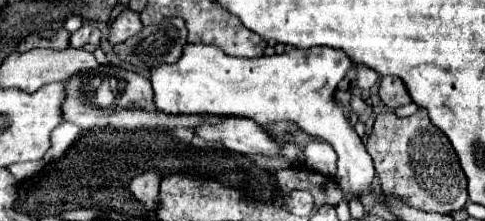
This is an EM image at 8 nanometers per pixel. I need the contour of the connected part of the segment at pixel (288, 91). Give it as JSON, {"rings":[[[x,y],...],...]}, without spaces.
{"rings":[[[186,44],[184,54],[176,64],[164,64],[158,68],[152,68],[152,86],[154,86],[154,104],[156,108],[164,110],[166,114],[220,114],[220,116],[242,116],[252,118],[260,126],[268,126],[272,122],[290,120],[298,124],[302,132],[306,132],[312,138],[320,138],[328,142],[336,154],[338,154],[338,174],[336,182],[346,192],[356,192],[358,196],[370,196],[372,194],[372,180],[374,180],[374,164],[370,154],[366,152],[360,136],[350,126],[344,112],[334,102],[334,92],[338,82],[346,76],[348,68],[354,62],[348,60],[348,54],[334,48],[292,48],[282,54],[274,56],[262,56],[262,58],[236,58],[224,54],[218,46],[206,46],[206,44]]]}

